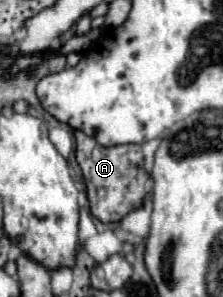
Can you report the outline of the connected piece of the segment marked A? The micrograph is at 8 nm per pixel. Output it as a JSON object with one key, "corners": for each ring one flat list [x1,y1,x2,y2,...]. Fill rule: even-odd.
{"corners":[[76,132,76,160,86,182,86,194,90,202,90,212,104,224,120,222,138,202,144,200,146,190,146,170,142,160,142,150,138,144,120,146,100,146,94,138,84,132]]}

